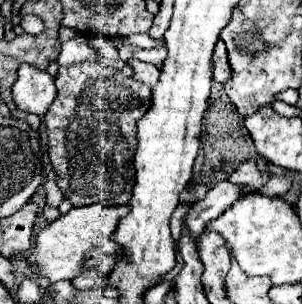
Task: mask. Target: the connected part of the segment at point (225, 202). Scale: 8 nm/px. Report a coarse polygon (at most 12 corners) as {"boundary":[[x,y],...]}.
{"boundary":[[224,180],[208,190],[184,218],[192,236],[226,212],[244,188]]}

